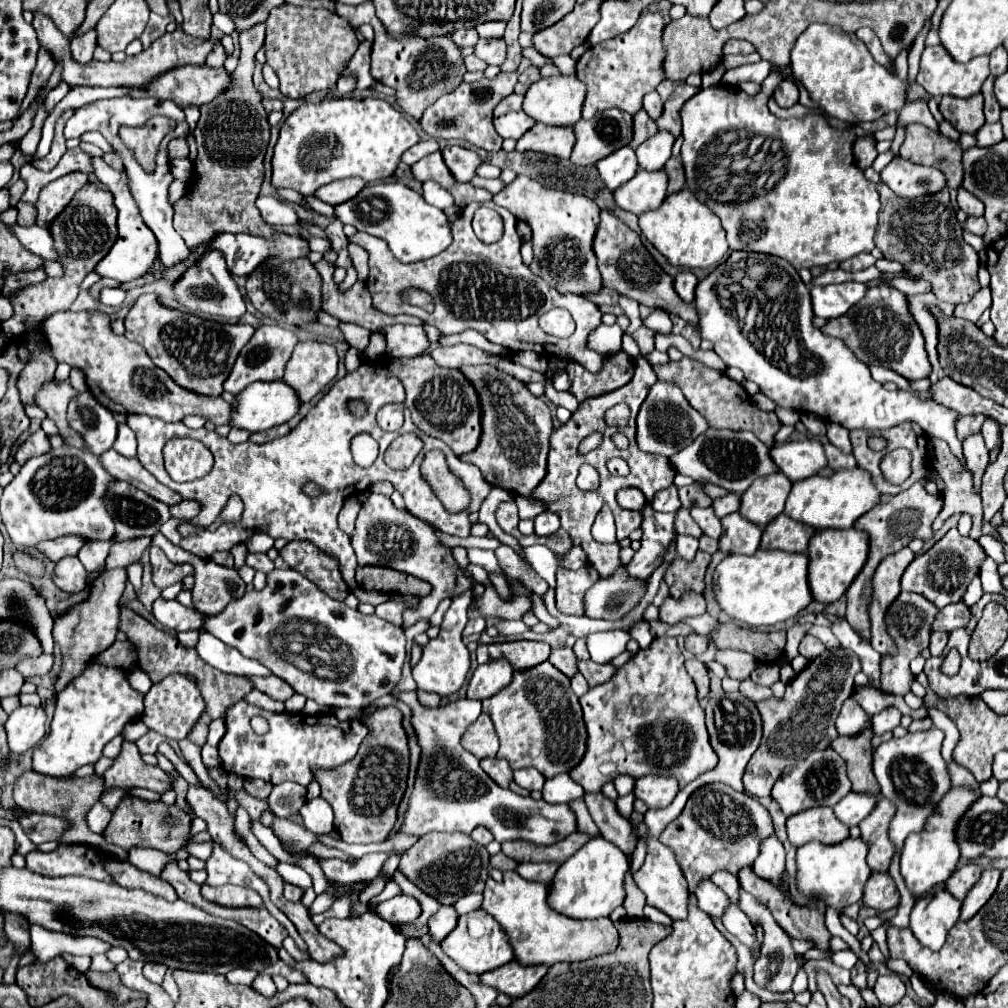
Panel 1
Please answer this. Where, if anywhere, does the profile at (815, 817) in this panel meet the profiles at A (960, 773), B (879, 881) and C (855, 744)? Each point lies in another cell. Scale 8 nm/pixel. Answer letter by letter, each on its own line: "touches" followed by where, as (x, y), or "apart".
A: apart
B: apart
C: apart

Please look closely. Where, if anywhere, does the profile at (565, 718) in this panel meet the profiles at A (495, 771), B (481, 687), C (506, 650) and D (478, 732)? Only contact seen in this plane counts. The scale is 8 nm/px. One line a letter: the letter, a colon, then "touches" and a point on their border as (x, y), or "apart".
A: touches (506, 761)
B: touches (501, 689)
C: touches (531, 667)
D: touches (495, 731)

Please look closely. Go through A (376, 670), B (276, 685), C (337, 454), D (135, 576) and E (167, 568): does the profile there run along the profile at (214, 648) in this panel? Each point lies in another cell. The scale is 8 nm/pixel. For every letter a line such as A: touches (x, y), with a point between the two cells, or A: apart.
A: touches (238, 650)
B: touches (262, 676)
C: apart
D: apart
E: apart

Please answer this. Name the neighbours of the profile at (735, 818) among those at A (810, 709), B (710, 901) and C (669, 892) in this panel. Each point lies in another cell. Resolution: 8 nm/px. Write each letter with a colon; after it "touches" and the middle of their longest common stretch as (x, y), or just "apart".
A: touches (751, 795)
B: touches (701, 883)
C: touches (676, 862)

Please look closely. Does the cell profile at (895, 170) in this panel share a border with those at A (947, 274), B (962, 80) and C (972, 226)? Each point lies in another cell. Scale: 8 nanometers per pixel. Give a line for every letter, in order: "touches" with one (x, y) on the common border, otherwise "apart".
A: touches (909, 197)
B: apart
C: apart

